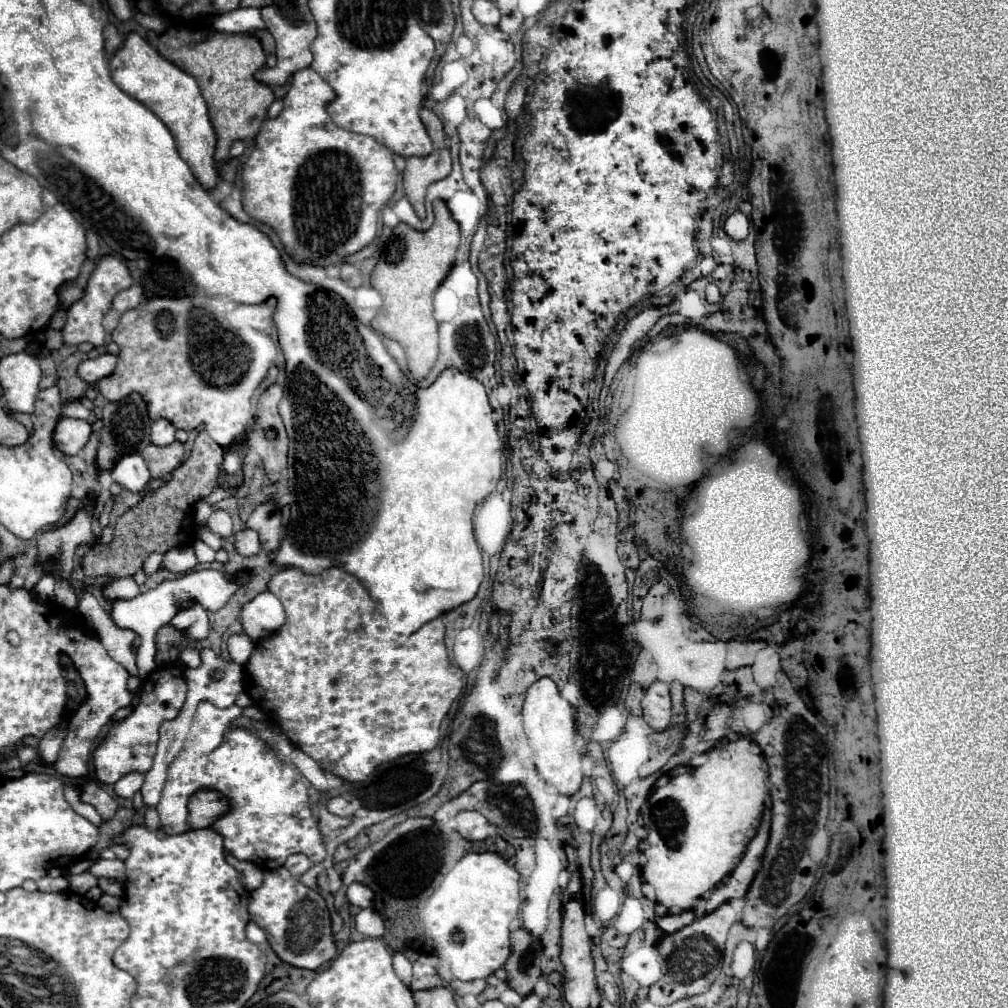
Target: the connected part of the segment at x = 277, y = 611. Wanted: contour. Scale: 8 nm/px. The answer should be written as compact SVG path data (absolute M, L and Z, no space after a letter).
M262 592L254 596L250 602L242 606L242 614L240 614L244 632L252 640L260 640L274 634L284 624L284 620L286 616L282 602L270 592Z

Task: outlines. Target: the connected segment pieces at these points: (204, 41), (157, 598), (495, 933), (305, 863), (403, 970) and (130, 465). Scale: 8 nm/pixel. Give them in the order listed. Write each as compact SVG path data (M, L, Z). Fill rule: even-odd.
M170 28L164 36L160 36L158 52L166 60L176 64L178 68L188 72L192 78L196 78L196 82L202 90L202 96L208 104L210 122L212 122L212 126L216 130L216 138L218 138L214 160L218 160L218 162L226 160L232 142L256 138L262 122L266 120L268 106L274 102L274 94L266 84L260 84L258 80L254 80L256 70L260 70L266 64L266 54L254 36L250 36L250 34L220 34L216 30L206 30L206 28Z
M200 570L200 572L188 572L186 576L178 578L178 580L170 580L170 582L162 582L156 588L138 594L132 600L122 600L122 602L114 602L112 606L112 620L118 628L126 628L132 630L140 636L140 648L138 648L138 672L140 678L146 678L152 670L154 670L154 654L156 654L156 642L154 636L156 632L170 624L170 620L178 614L178 610L190 608L192 604L202 604L208 612L216 612L222 606L226 606L226 602L234 596L234 592L244 586L246 582L250 582L250 570L238 570L232 578L226 576L226 572L222 570Z
M484 852L484 854L466 854L456 866L446 874L438 890L430 896L422 910L422 922L426 934L432 938L432 948L438 958L442 958L454 978L458 980L478 980L492 976L498 968L504 966L510 956L510 930L518 916L520 906L520 874L512 864L508 864L500 854Z
M294 854L284 862L284 866L286 866L286 870L290 870L290 874L294 878L300 878L312 866L312 862L304 854Z
M402 952L394 954L394 970L396 970L398 978L410 988L410 982L412 982L412 962Z
M138 452L124 454L112 468L112 478L130 492L142 492L150 482L150 472Z

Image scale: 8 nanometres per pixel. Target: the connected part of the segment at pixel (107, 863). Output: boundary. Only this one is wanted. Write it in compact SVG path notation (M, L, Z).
M96 860L96 864L90 868L90 872L100 878L110 878L110 880L116 880L116 882L124 882L126 880L126 874L124 874L124 862L122 860Z

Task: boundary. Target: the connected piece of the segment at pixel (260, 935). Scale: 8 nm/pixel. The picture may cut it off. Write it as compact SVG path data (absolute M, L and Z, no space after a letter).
M254 922L248 924L248 928L246 928L246 936L248 936L250 942L254 942L254 944L264 944L264 942L266 942L266 934L264 934L264 930L258 928L258 926L254 926Z

